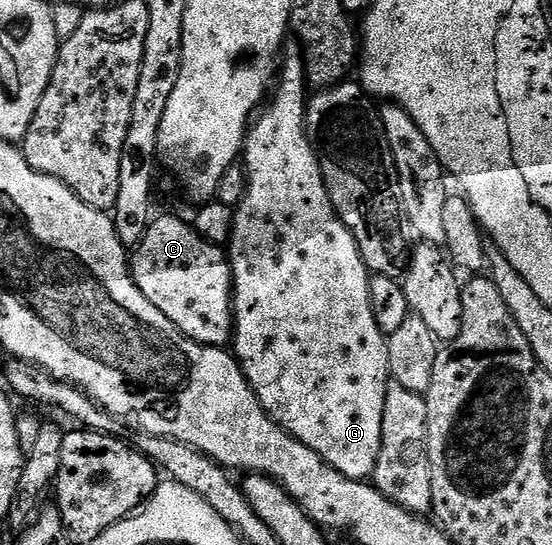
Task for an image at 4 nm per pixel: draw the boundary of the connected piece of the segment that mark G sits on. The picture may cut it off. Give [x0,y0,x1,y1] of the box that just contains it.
[227,56,391,481]

